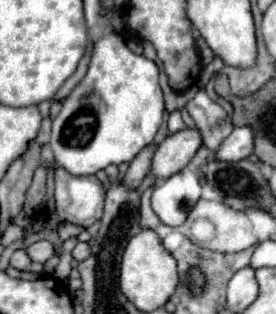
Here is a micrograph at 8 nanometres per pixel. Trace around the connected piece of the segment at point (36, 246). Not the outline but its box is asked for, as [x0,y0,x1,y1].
[26,239,54,263]

